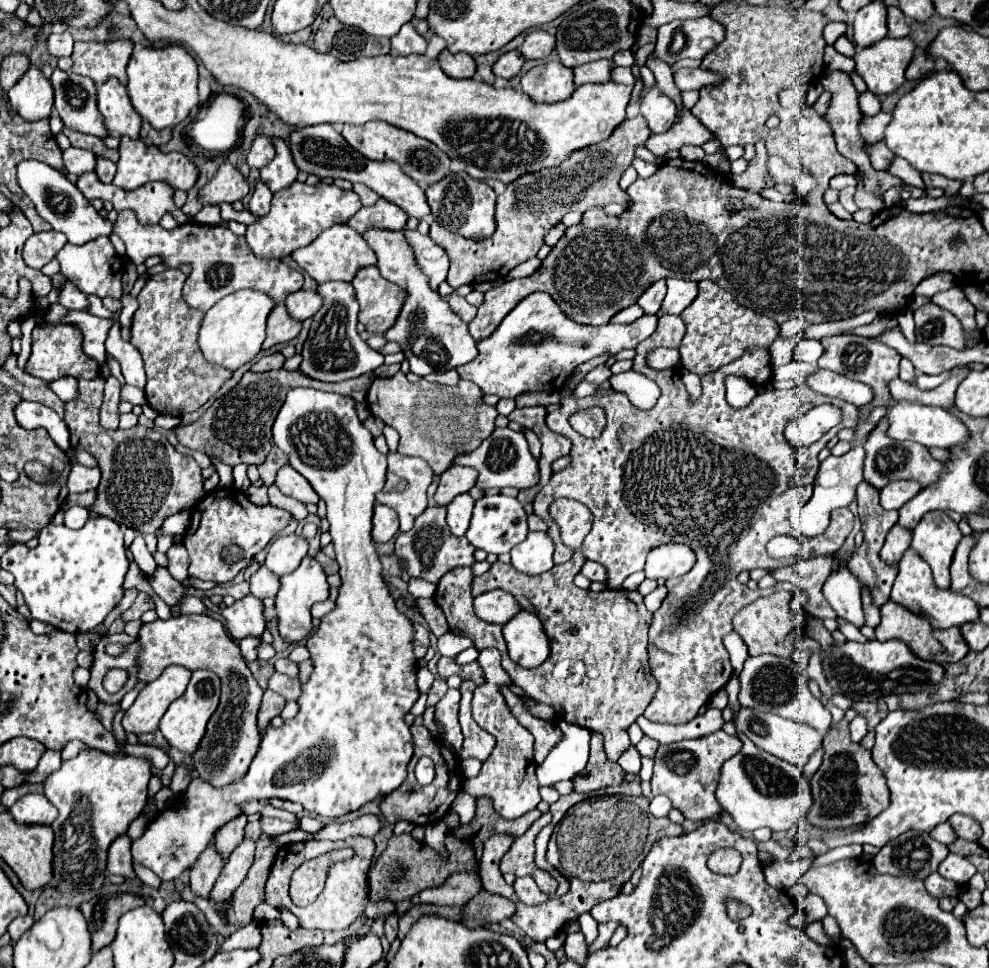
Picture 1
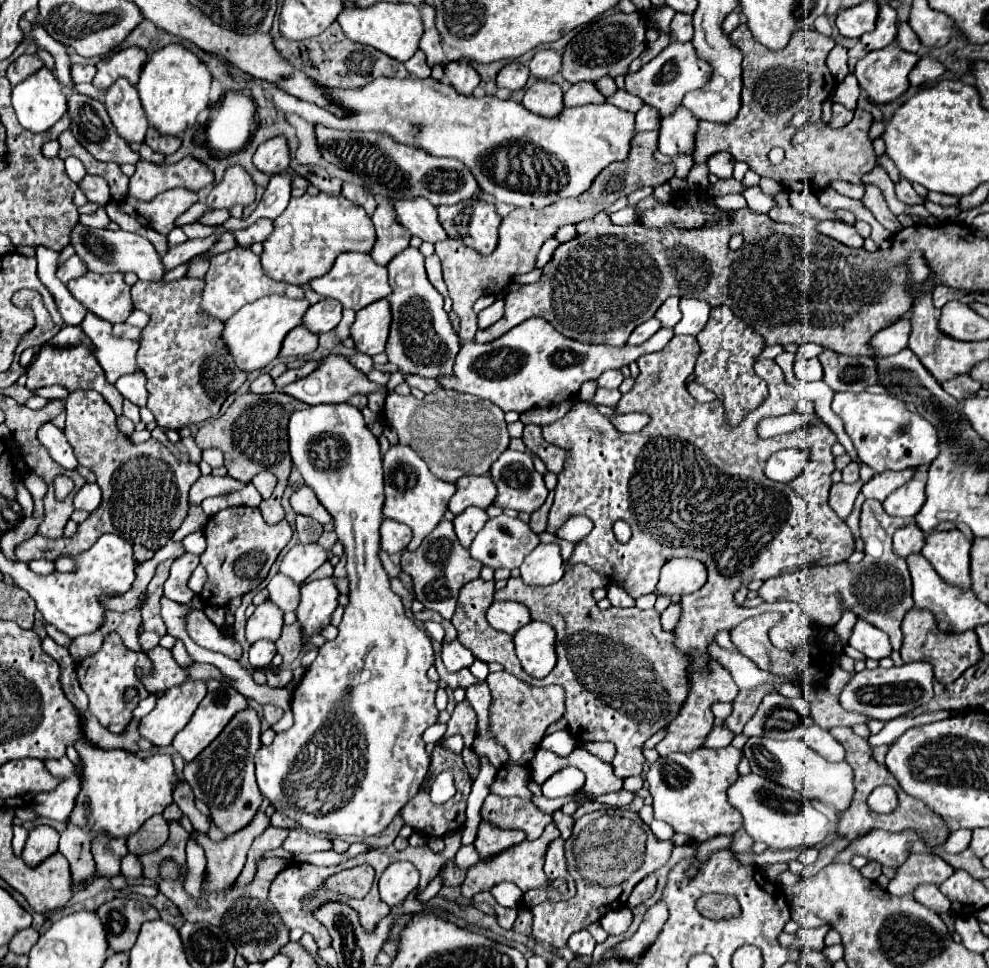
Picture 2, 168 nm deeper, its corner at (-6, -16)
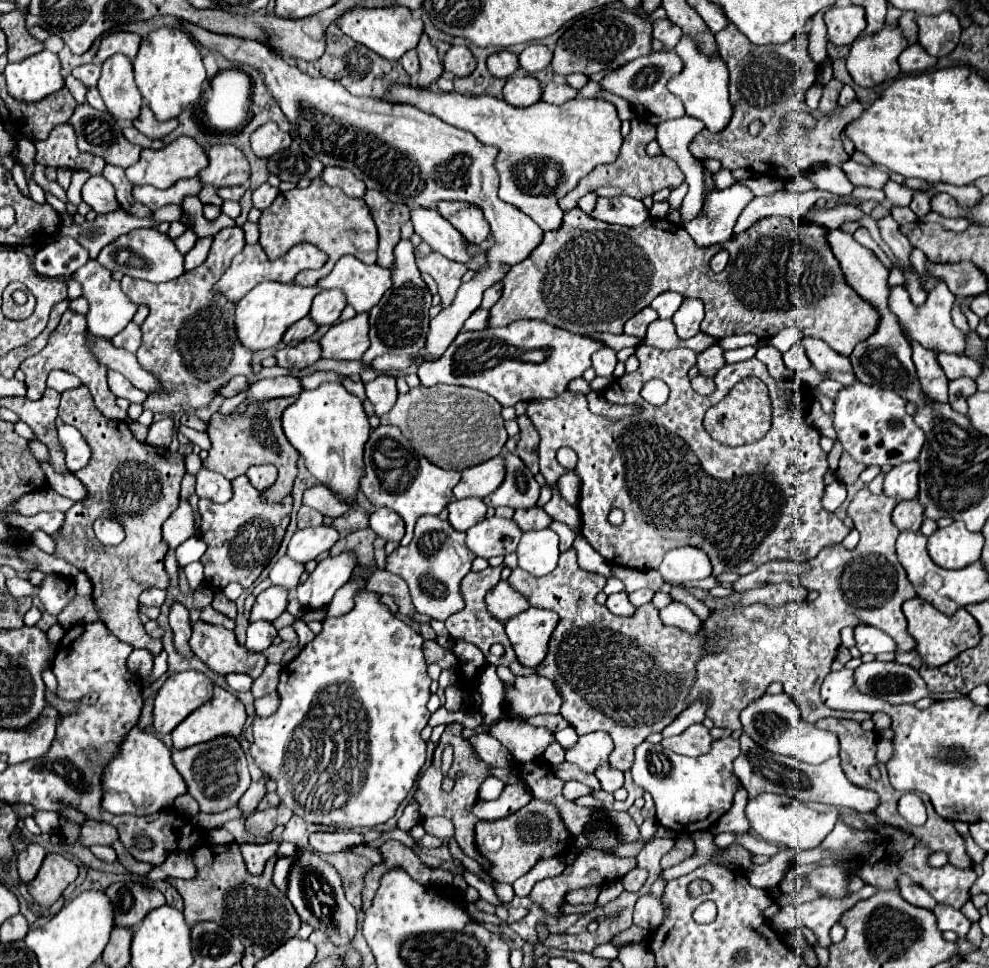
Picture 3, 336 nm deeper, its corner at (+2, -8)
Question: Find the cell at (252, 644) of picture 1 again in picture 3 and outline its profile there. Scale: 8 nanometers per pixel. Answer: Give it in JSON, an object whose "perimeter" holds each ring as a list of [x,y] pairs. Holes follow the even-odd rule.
{"perimeter":[[[267,620],[251,622],[249,628],[247,628],[245,648],[253,650],[253,652],[263,652],[265,648],[271,646],[275,636],[277,636],[277,630],[275,630],[275,626],[271,622],[267,622]]]}

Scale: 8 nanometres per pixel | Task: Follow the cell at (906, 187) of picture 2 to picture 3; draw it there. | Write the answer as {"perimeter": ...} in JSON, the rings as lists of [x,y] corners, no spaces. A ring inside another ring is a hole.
{"perimeter":[[[917,192],[913,202],[909,204],[909,208],[915,212],[917,220],[921,220],[921,218],[925,218],[931,212],[931,198],[927,194],[923,194],[923,192]]]}

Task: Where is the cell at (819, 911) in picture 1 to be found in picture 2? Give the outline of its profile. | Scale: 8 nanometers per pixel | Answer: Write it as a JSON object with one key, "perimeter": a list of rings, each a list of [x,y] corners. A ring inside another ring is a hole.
{"perimeter":[[[817,926],[817,928],[799,928],[797,934],[781,934],[779,944],[787,948],[813,948],[813,950],[823,950],[823,938],[829,932],[829,926]]]}

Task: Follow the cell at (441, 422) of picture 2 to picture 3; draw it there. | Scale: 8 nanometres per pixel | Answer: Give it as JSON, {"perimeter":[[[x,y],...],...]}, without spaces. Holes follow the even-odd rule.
{"perimeter":[[[417,386],[409,394],[399,394],[395,406],[381,416],[383,424],[401,428],[411,446],[445,470],[465,470],[501,454],[507,442],[501,406],[485,392],[463,386]]]}

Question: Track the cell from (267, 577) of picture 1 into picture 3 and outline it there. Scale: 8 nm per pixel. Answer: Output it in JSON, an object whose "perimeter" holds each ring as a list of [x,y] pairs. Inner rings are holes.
{"perimeter":[[[283,556],[283,558],[271,568],[269,578],[271,578],[273,584],[291,590],[291,588],[295,588],[295,586],[299,584],[299,578],[301,578],[303,572],[305,572],[305,566],[303,566],[301,562],[295,562],[293,558]]]}

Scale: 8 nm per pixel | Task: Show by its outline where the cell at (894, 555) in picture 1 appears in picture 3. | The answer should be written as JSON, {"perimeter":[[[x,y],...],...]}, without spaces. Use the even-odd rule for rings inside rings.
{"perimeter":[[[917,498],[913,500],[901,500],[897,502],[893,510],[893,522],[899,530],[919,530],[923,522],[923,506],[919,504]]]}

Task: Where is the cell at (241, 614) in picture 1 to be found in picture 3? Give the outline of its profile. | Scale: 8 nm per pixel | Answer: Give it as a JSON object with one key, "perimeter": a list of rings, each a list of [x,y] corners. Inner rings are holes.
{"perimeter":[[[271,586],[267,590],[263,590],[257,600],[255,606],[251,610],[251,622],[255,620],[269,620],[273,622],[277,616],[281,616],[287,608],[287,590],[281,586]]]}

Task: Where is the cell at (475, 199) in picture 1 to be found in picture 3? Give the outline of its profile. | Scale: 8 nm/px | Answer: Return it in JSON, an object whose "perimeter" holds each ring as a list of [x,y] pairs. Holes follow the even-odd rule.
{"perimeter":[[[439,202],[437,210],[471,244],[481,244],[489,238],[489,224],[477,206],[467,202]]]}

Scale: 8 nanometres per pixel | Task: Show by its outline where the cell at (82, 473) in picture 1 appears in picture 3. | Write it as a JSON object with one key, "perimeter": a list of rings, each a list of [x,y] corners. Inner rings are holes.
{"perimeter":[[[39,461],[39,463],[44,472],[47,472],[49,486],[51,486],[57,494],[61,494],[61,496],[65,496],[65,498],[69,498],[69,500],[73,500],[73,502],[79,502],[79,500],[83,500],[83,496],[87,496],[87,488],[83,488],[81,480],[77,480],[75,474],[71,474],[71,472],[59,474],[59,472],[55,472],[47,462]]]}

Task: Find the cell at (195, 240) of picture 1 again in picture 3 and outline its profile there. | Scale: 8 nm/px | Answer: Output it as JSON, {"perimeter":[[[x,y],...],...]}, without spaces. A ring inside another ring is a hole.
{"perimeter":[[[247,244],[247,246],[243,248],[243,252],[233,258],[231,266],[227,268],[227,272],[225,272],[225,274],[221,276],[221,280],[215,284],[215,290],[221,292],[221,294],[225,294],[231,302],[239,302],[251,288],[255,288],[257,284],[261,284],[261,282],[265,282],[265,280],[277,280],[277,282],[289,284],[289,282],[295,280],[295,276],[297,276],[299,272],[303,272],[303,270],[307,270],[307,268],[321,268],[325,262],[327,262],[327,256],[325,256],[319,248],[315,248],[313,244],[295,244],[295,246],[287,252],[287,256],[281,256],[281,258],[277,258],[277,260],[269,260],[267,254],[263,252],[263,248],[261,248],[259,244],[251,244],[251,246]]]}

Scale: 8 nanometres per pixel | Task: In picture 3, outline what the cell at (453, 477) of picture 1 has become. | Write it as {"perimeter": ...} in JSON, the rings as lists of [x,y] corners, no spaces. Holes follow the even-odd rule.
{"perimeter":[[[495,456],[483,464],[463,470],[461,482],[453,488],[455,498],[485,498],[499,488],[505,480],[505,462],[503,456]]]}

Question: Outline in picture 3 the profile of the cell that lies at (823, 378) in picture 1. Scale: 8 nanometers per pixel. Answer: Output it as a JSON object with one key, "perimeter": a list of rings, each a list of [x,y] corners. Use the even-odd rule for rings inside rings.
{"perimeter":[[[859,382],[839,392],[833,410],[835,430],[839,442],[851,454],[853,460],[873,466],[895,466],[901,462],[917,460],[925,442],[925,434],[905,412],[905,404],[907,402],[889,388],[867,386]]]}

